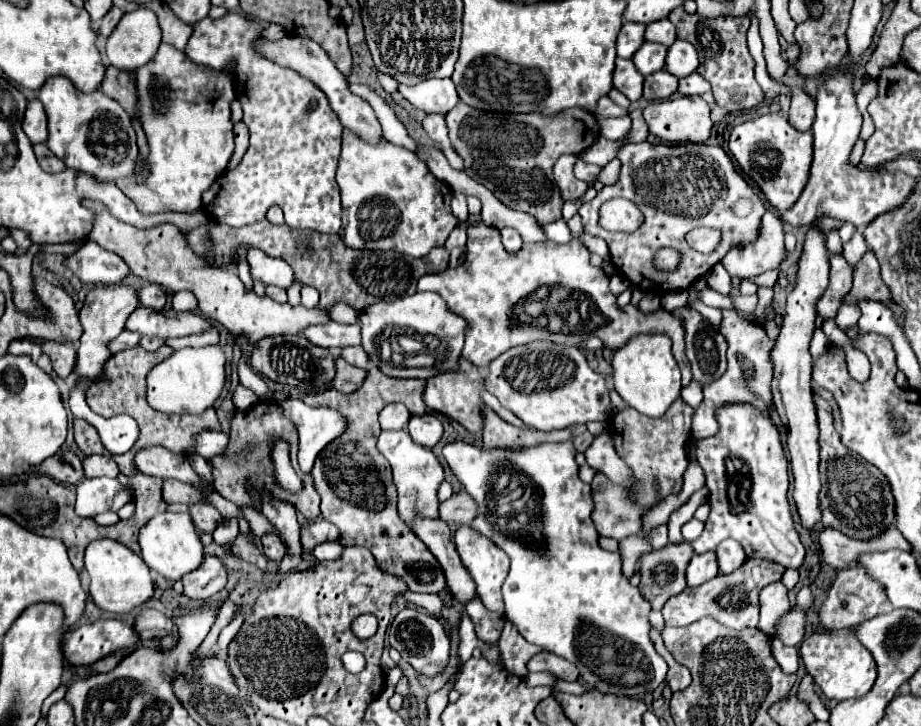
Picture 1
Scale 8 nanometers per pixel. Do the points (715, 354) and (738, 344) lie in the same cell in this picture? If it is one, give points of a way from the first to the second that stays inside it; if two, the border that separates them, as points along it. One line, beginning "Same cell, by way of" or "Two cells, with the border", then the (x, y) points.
Two cells, with the border (702, 386), (719, 380), (719, 377), (723, 375), (727, 368), (726, 350), (728, 345), (719, 329)

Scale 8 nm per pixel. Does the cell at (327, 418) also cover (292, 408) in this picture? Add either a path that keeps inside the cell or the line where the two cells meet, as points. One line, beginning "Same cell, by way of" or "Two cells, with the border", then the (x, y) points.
Same cell, by way of (310, 415)

